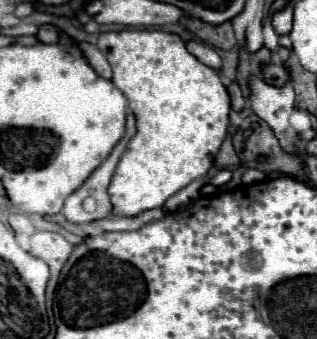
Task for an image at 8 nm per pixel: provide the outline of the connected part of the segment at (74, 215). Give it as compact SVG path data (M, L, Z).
M127 115L127 133L123 139L115 145L111 155L91 173L91 177L81 185L77 191L73 191L63 207L63 215L71 223L91 223L99 219L107 219L113 215L113 203L109 199L107 187L111 183L111 177L115 173L115 167L127 147L127 143L135 137L137 125L135 125L135 115Z

